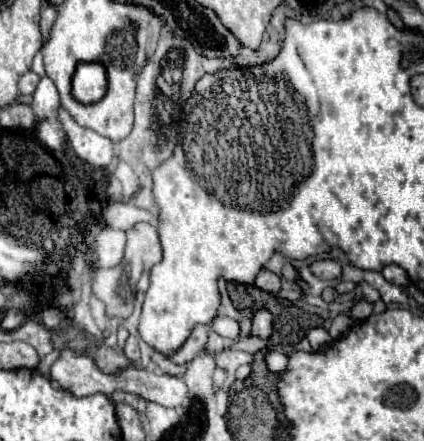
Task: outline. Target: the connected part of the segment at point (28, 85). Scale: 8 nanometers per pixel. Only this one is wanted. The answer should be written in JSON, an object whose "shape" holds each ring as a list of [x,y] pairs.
{"shape":[[[26,72],[26,74],[20,78],[20,82],[18,82],[18,90],[20,90],[20,94],[32,94],[32,92],[36,90],[36,86],[38,86],[38,80],[40,80],[38,74],[34,74],[34,72]]]}

